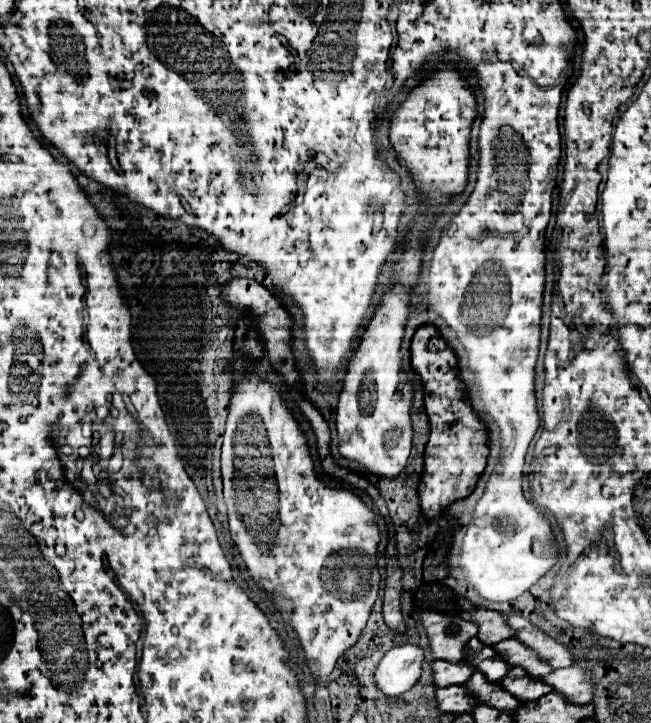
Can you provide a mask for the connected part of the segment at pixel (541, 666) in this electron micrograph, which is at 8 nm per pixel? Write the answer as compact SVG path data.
M507 638L507 640L499 642L499 644L495 644L495 650L511 666L521 666L531 676L547 676L547 674L553 672L553 666L549 662L541 660L531 648L527 648L523 642L519 642L515 638Z

